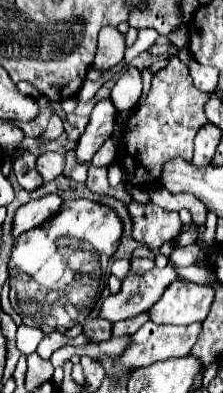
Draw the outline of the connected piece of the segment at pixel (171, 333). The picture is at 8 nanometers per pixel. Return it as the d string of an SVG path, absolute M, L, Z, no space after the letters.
M147 321L135 335L133 335L133 343L127 347L127 351L119 357L119 359L109 359L109 357L101 357L101 365L105 367L107 375L115 373L123 373L123 371L131 371L137 367L147 367L151 363L169 359L169 357L183 357L189 355L191 347L195 345L195 339L199 337L201 331L201 323L191 323L191 325L157 325L153 321Z

